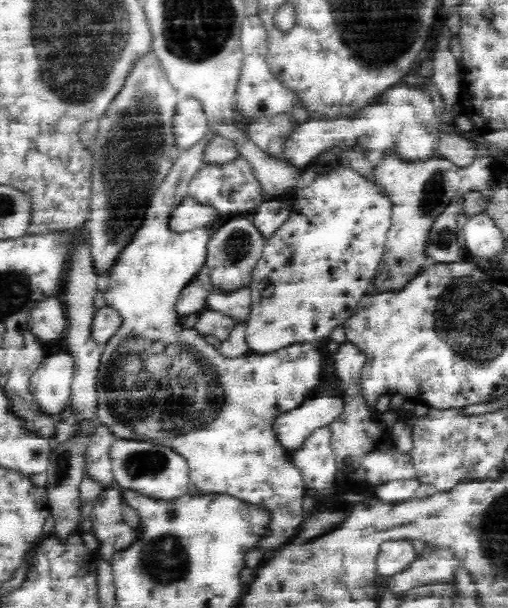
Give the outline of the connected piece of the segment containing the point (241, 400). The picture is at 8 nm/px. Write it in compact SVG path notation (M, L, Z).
M211 131L206 133L204 139L193 145L190 151L182 153L177 156L175 162L172 164L168 175L164 178L164 181L160 183L160 187L154 192L154 195L150 198L149 206L146 210L146 217L143 219L140 229L136 232L134 239L130 242L130 245L126 247L124 253L120 256L120 259L116 262L113 267L112 275L105 280L107 282L102 286L107 305L115 307L120 315L123 317L122 325L120 329L107 341L104 345L105 351L100 361L100 369L97 373L97 410L96 417L98 425L106 426L110 433L115 439L127 439L127 440L146 440L150 442L164 442L164 444L172 448L175 452L178 452L188 462L190 472L190 493L196 495L206 494L218 494L218 495L230 495L232 497L241 499L243 502L250 503L252 505L261 505L268 511L272 512L272 523L271 532L269 536L266 536L261 541L261 547L266 551L272 551L274 547L282 545L284 541L288 541L296 531L298 527L302 525L302 519L304 519L304 509L302 509L302 499L304 499L305 489L304 483L302 482L302 476L298 470L294 470L286 458L284 458L285 449L280 445L280 442L274 436L274 432L270 430L274 419L277 419L278 415L291 411L304 400L313 396L315 388L321 383L321 367L324 363L324 359L321 357L317 345L310 343L294 343L289 347L284 347L282 350L277 350L268 354L252 353L248 355L242 355L238 358L226 358L226 355L222 355L222 351L219 351L219 344L211 346L204 336L196 334L196 332L190 328L182 328L178 323L178 315L174 310L175 303L180 297L181 291L196 279L198 271L204 267L207 256L207 243L214 233L219 222L211 220L206 223L204 227L194 227L192 231L183 231L182 233L171 232L168 230L168 217L170 212L182 201L182 198L187 195L187 187L190 183L191 178L200 168L200 159L202 159L202 153L204 152L206 141L210 136L214 136Z

